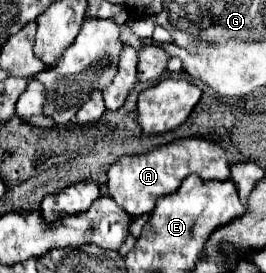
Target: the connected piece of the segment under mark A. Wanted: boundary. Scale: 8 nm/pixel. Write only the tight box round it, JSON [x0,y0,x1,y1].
[107,137,229,215]

